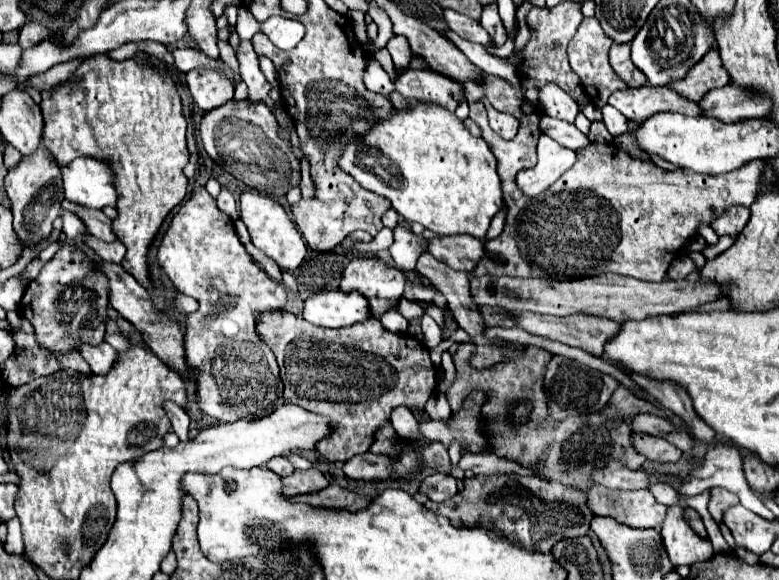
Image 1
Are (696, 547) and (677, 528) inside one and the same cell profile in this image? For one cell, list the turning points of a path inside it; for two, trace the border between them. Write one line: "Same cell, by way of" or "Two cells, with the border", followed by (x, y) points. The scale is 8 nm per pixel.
Same cell, by way of (684, 539)

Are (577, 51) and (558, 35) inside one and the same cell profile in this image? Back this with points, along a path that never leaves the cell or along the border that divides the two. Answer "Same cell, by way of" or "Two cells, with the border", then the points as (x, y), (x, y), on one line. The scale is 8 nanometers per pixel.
Two cells, with the border (584, 16), (577, 32), (569, 41), (566, 52), (569, 65), (576, 73), (576, 76), (579, 76), (584, 92), (587, 93), (590, 102)

